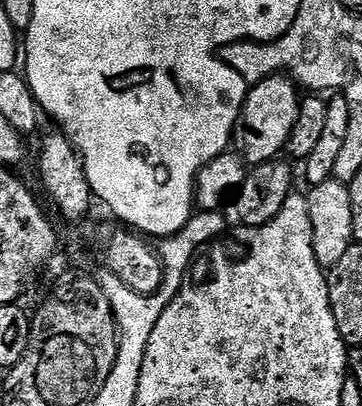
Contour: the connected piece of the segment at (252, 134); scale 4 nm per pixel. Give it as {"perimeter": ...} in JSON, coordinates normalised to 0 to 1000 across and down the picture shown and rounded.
{"perimeter":[[[785,180],[751,185],[688,222],[669,276],[669,313],[685,320],[674,333],[669,379],[688,404],[749,401],[771,384],[762,382],[771,372],[782,374],[793,365],[812,313],[823,308],[834,251],[826,229],[820,207]]]}

